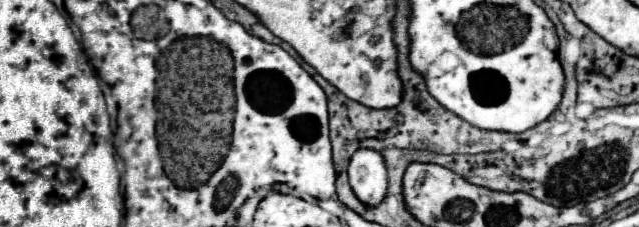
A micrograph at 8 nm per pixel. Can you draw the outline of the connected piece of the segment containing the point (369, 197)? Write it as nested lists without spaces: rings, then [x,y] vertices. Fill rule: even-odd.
[[[359,148],[349,162],[349,184],[363,204],[377,206],[387,190],[383,156],[371,148]]]

